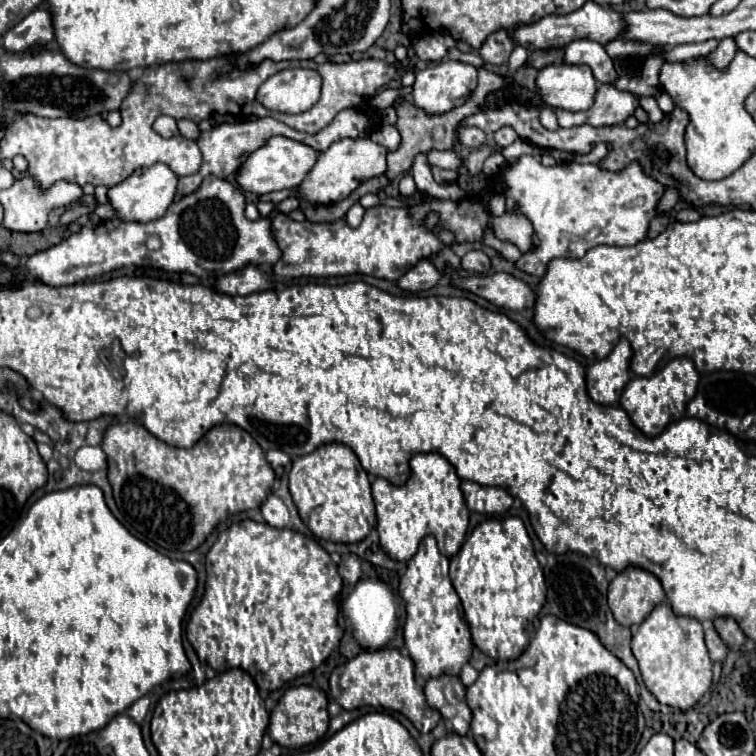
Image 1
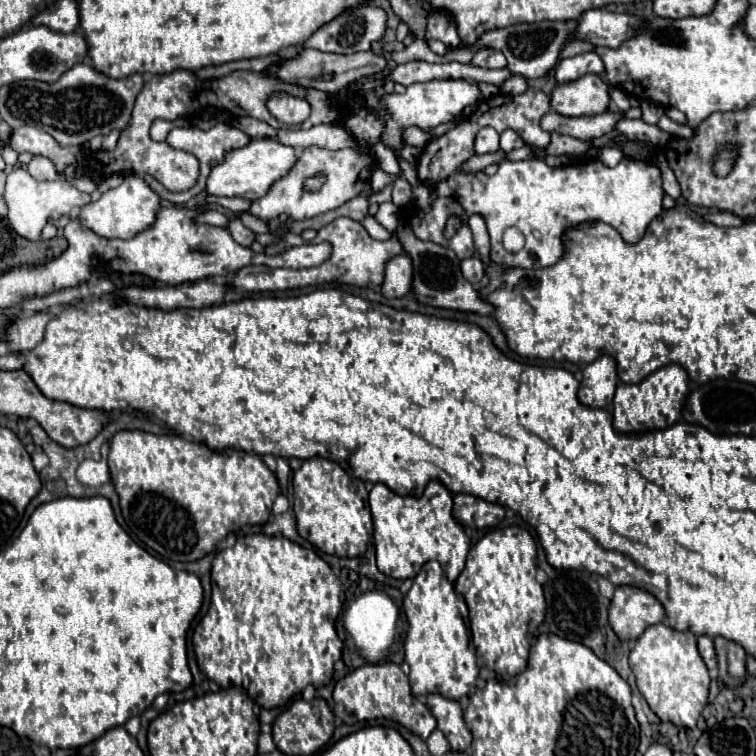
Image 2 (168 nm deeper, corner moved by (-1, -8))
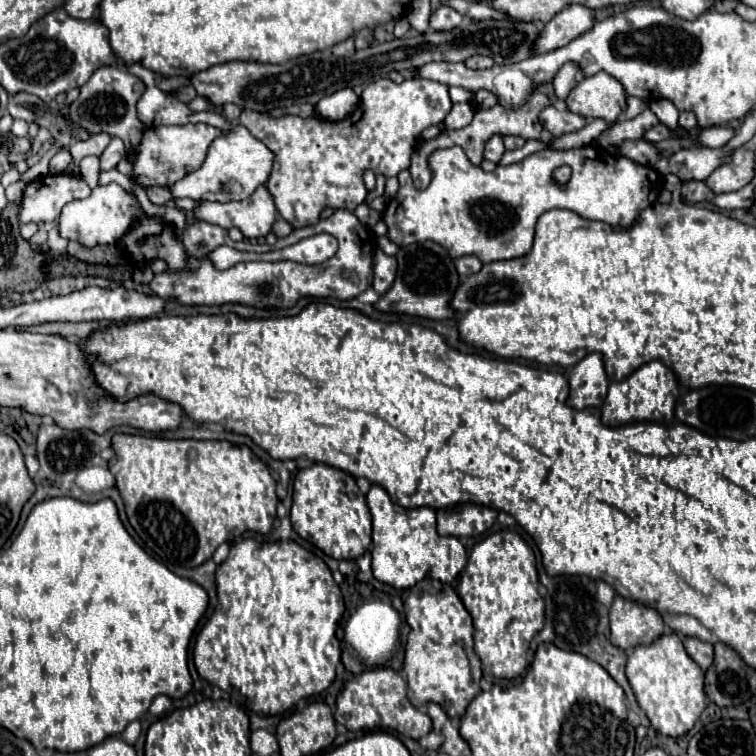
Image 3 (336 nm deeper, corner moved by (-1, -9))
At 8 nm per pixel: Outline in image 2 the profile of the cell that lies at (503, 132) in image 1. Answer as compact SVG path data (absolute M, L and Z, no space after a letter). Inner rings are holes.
M504 130L504 132L500 134L500 148L502 148L504 152L510 152L510 150L522 148L522 146L524 146L524 142L522 142L522 138L520 138L514 130Z

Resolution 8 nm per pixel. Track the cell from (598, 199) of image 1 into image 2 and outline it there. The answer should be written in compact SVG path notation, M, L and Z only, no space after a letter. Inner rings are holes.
M538 158L522 162L506 160L500 162L500 168L494 176L476 172L452 174L442 180L432 194L432 212L418 212L410 220L410 226L416 238L444 244L444 248L452 248L462 260L470 256L470 228L466 222L468 216L476 212L484 216L488 226L492 262L504 264L506 268L544 268L556 264L556 260L564 256L564 240L560 240L560 236L564 236L564 228L576 228L576 224L604 222L616 228L620 236L628 240L628 244L636 244L636 240L640 240L640 236L644 236L648 230L648 224L662 212L662 198L664 190L660 170L656 164L644 160L622 158L616 168L600 164L600 160L564 168L548 168L546 162ZM448 214L458 214L464 220L464 226L450 240L446 240L442 234ZM510 226L516 226L526 238L526 246L514 254L506 252L502 246L502 236ZM532 252L538 254L538 262L530 258Z

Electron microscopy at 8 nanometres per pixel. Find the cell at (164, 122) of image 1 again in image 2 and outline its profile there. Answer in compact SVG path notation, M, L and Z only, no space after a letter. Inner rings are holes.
M216 124L214 128L210 128L210 130L206 130L206 132L204 132L204 130L198 130L198 128L172 128L172 130L168 132L168 136L166 136L166 142L168 142L170 146L178 148L178 150L192 152L192 154L198 158L198 162L200 162L200 178L198 178L196 186L190 188L190 190L186 190L186 192L172 194L172 192L168 192L160 182L156 182L152 176L144 176L144 178L146 178L146 182L152 186L152 190L156 190L164 200L182 206L182 204L186 204L188 200L192 200L194 196L198 196L198 194L204 190L204 184L206 184L206 180L208 180L208 172L210 172L216 164L220 164L220 160L224 160L224 156L226 156L228 152L232 152L232 150L236 150L236 148L244 148L244 144L252 142L252 138L250 138L248 134L244 134L242 130L234 128L234 126Z

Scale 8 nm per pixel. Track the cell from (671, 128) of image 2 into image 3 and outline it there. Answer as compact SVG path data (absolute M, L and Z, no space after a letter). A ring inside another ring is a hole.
M710 127L710 129L704 129L700 133L698 141L700 141L702 147L722 147L734 135L736 135L736 129L734 127Z

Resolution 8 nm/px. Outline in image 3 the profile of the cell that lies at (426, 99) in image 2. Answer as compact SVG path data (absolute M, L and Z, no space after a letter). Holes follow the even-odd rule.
M376 79L372 81L360 95L360 105L356 111L340 121L328 121L322 117L298 117L298 115L282 115L274 117L270 113L256 113L256 111L242 111L240 123L274 153L272 173L266 181L268 193L272 193L274 205L278 215L288 221L294 229L316 225L320 213L324 209L348 209L354 211L360 203L364 203L364 171L370 169L376 175L396 177L402 169L408 169L410 155L414 145L420 139L420 133L444 121L452 107L448 97L448 87L428 79L404 79L402 83L394 83L392 79Z

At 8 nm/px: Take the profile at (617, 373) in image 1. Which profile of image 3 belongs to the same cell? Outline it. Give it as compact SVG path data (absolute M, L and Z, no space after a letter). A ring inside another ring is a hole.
M590 353L580 363L576 363L568 375L570 397L568 405L572 409L600 407L604 393L608 391L608 377L604 371L604 361L600 353Z

